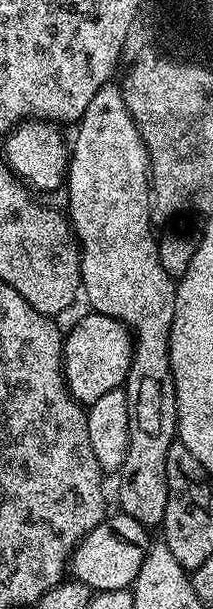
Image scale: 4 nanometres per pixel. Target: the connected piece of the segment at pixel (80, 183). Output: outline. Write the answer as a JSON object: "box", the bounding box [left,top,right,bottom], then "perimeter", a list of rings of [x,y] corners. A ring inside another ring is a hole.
{"box":[66,81,178,529],"perimeter":[[[109,81],[98,93],[94,93],[94,101],[86,109],[84,116],[75,124],[76,140],[73,138],[70,143],[70,158],[68,161],[68,173],[66,176],[66,192],[68,191],[68,207],[66,214],[71,222],[76,238],[81,245],[80,253],[80,286],[83,298],[88,298],[88,303],[93,312],[97,315],[109,315],[118,321],[122,321],[128,330],[134,333],[134,346],[132,349],[132,364],[128,370],[126,390],[128,392],[128,412],[130,413],[130,445],[126,453],[126,461],[120,466],[118,478],[120,478],[120,507],[119,510],[125,515],[134,517],[136,521],[144,524],[149,529],[159,528],[164,522],[166,513],[166,497],[168,496],[168,478],[166,477],[166,453],[172,443],[177,442],[178,432],[176,429],[176,386],[174,385],[174,373],[170,365],[170,329],[174,321],[174,305],[176,304],[176,283],[173,276],[166,273],[164,268],[164,256],[161,244],[158,242],[158,235],[152,232],[152,211],[154,212],[154,196],[150,182],[148,169],[148,150],[136,123],[132,120],[132,114],[124,100],[124,92],[115,82]]]}

